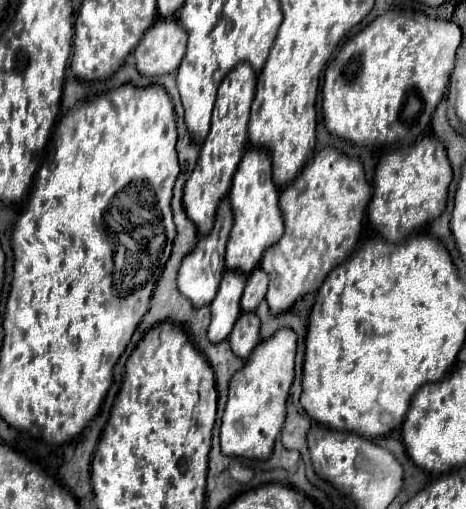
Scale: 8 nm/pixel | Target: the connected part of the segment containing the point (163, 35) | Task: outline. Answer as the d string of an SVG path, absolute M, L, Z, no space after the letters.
M159 17L147 29L135 49L139 73L145 77L175 73L185 55L187 37L189 35L179 25L179 21L175 21L173 17Z

